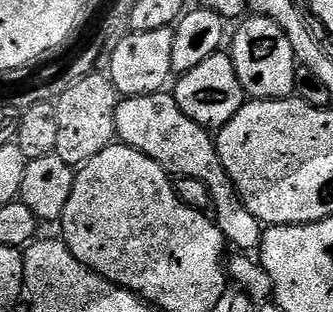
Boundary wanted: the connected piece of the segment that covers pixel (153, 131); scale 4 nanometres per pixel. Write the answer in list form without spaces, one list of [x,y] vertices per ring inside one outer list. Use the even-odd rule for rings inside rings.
[[[163,92],[161,94],[149,94],[148,96],[122,98],[116,108],[116,128],[114,132],[117,141],[121,145],[131,146],[134,150],[141,152],[141,154],[147,154],[152,161],[160,164],[167,174],[200,180],[200,184],[204,184],[210,193],[210,206],[212,211],[214,210],[212,221],[218,225],[227,243],[234,244],[234,242],[239,242],[242,245],[239,247],[246,252],[253,251],[253,246],[255,249],[261,243],[264,233],[263,223],[259,222],[256,216],[252,216],[252,212],[248,212],[248,208],[242,202],[242,197],[236,188],[236,184],[228,176],[228,172],[220,160],[218,148],[211,131],[207,127],[193,122],[180,108],[180,104],[176,104],[173,93]]]

